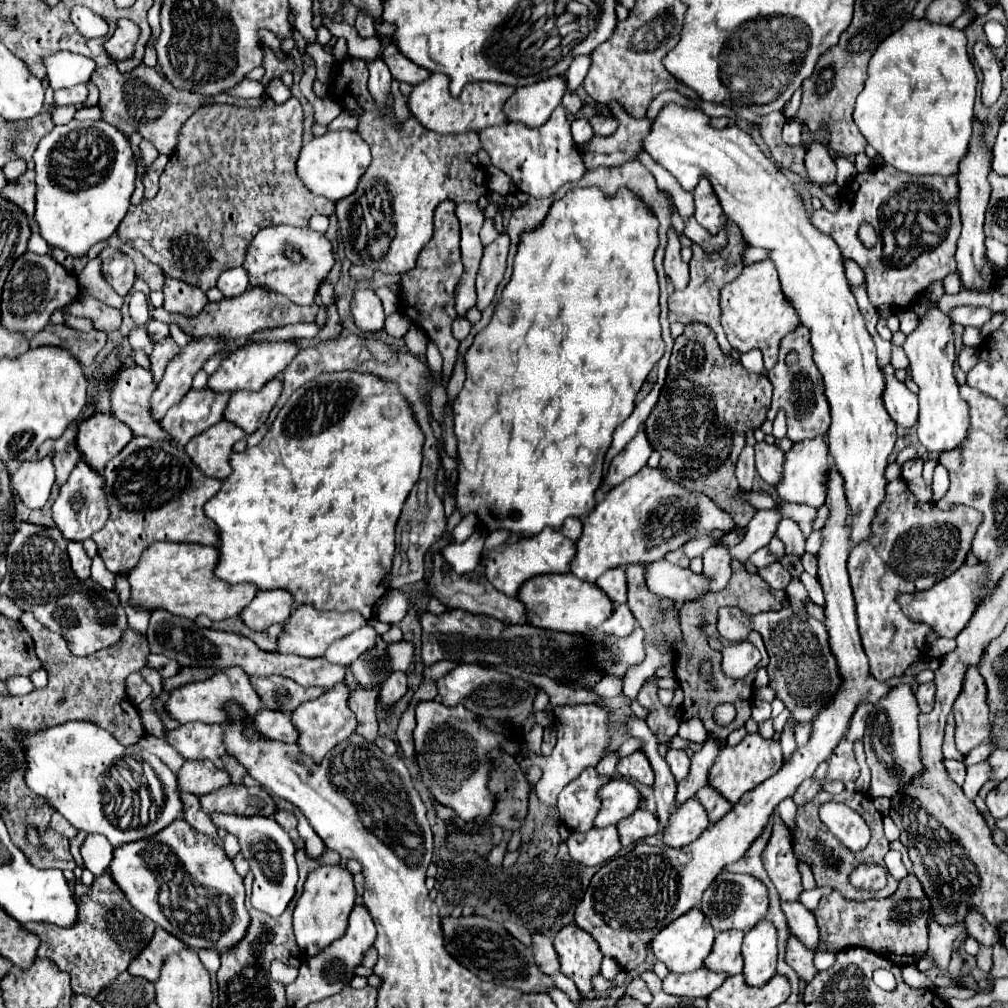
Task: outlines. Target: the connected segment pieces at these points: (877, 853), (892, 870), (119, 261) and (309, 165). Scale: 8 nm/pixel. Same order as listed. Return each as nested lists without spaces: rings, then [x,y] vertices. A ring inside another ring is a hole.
[[[844,791],[844,793],[840,793],[840,795],[830,795],[830,793],[820,793],[820,795],[816,795],[812,801],[808,801],[804,807],[798,807],[798,813],[796,813],[796,827],[792,829],[792,849],[794,849],[794,855],[800,859],[800,861],[804,861],[804,863],[808,863],[810,867],[812,867],[812,871],[814,871],[814,877],[816,877],[816,883],[818,883],[818,887],[824,887],[824,885],[830,885],[832,889],[836,889],[838,893],[842,893],[844,897],[850,897],[850,899],[858,899],[860,895],[870,895],[868,891],[860,891],[860,889],[854,889],[852,885],[850,885],[850,873],[852,873],[852,869],[856,869],[858,865],[862,865],[862,863],[878,863],[878,865],[884,865],[884,861],[882,861],[882,857],[884,857],[884,853],[890,849],[890,845],[888,845],[888,839],[886,839],[886,835],[884,835],[884,831],[882,831],[882,815],[876,811],[876,807],[872,805],[872,799],[866,795],[866,803],[864,803],[864,799],[862,799],[862,793],[848,793],[848,791]],[[822,801],[846,801],[856,813],[860,813],[864,819],[866,819],[866,823],[868,823],[868,827],[870,827],[870,831],[872,831],[872,841],[862,849],[862,851],[850,851],[846,845],[842,845],[840,843],[840,839],[818,819],[818,805],[822,803]]]
[[[888,851],[886,857],[884,857],[884,861],[886,861],[888,873],[894,875],[898,881],[906,875],[906,867],[902,865],[902,859],[900,859],[900,853],[898,851]]]
[[[104,249],[102,257],[102,273],[106,281],[114,287],[114,291],[126,297],[134,285],[134,261],[116,249]]]
[[[328,131],[322,137],[304,143],[298,159],[298,177],[312,193],[324,195],[330,201],[338,201],[342,197],[348,197],[356,189],[358,179],[370,165],[370,159],[370,147],[356,131]]]

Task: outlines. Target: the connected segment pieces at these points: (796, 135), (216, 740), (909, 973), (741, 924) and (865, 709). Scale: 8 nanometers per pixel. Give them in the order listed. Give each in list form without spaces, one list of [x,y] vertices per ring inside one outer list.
[[[788,121],[788,123],[784,123],[782,139],[784,139],[788,145],[800,145],[800,123],[798,123],[798,121]]]
[[[186,723],[168,733],[168,743],[186,760],[210,759],[220,769],[226,769],[232,783],[240,783],[246,775],[244,767],[232,759],[222,745],[222,727],[218,723]]]
[[[914,963],[902,967],[901,973],[905,983],[910,987],[921,989],[931,989],[933,987],[929,978],[923,972],[920,972]]]
[[[722,871],[714,879],[714,883],[704,891],[704,899],[702,899],[700,909],[704,911],[708,923],[716,931],[728,931],[728,929],[748,931],[766,915],[768,889],[762,881],[758,881],[758,877],[750,877],[750,875],[744,875],[744,873],[740,875],[740,873]]]
[[[860,701],[854,715],[852,715],[852,721],[850,721],[850,729],[846,733],[846,737],[850,741],[856,741],[856,739],[862,739],[862,733],[864,733],[864,725],[866,725],[866,719],[870,715],[870,709],[874,709],[874,703],[870,701]]]

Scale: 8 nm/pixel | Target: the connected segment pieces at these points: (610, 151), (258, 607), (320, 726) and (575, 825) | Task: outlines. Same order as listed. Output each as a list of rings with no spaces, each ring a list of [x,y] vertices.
[[[610,103],[614,117],[620,121],[620,127],[610,137],[592,139],[594,145],[582,147],[582,157],[588,169],[596,167],[618,167],[628,161],[634,161],[644,153],[644,137],[652,129],[652,119],[634,119],[618,103]]]
[[[286,589],[276,591],[258,591],[254,601],[240,615],[242,621],[254,629],[268,629],[272,623],[286,623],[294,609],[294,597],[286,593]]]
[[[338,683],[332,691],[326,691],[322,697],[318,697],[314,701],[306,701],[298,709],[294,709],[292,721],[300,731],[298,745],[300,745],[302,753],[312,755],[316,761],[320,761],[332,747],[346,741],[354,733],[356,717],[348,707],[348,697],[350,697],[350,687],[344,683]]]
[[[594,767],[584,769],[578,779],[568,783],[558,797],[560,821],[572,831],[586,831],[594,827],[594,817],[598,815],[598,789],[606,785],[612,777],[600,775]]]

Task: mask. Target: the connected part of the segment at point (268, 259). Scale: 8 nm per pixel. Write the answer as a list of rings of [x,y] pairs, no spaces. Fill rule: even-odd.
[[[278,225],[278,227],[266,227],[266,229],[258,231],[258,235],[254,237],[254,241],[246,253],[246,261],[242,267],[250,275],[250,285],[268,287],[272,291],[286,295],[288,299],[294,299],[294,303],[298,303],[298,305],[310,305],[314,301],[314,291],[324,281],[324,277],[328,275],[332,265],[334,265],[332,243],[324,235],[312,231],[310,227]],[[288,245],[294,245],[302,253],[300,263],[294,263],[286,257]]]

